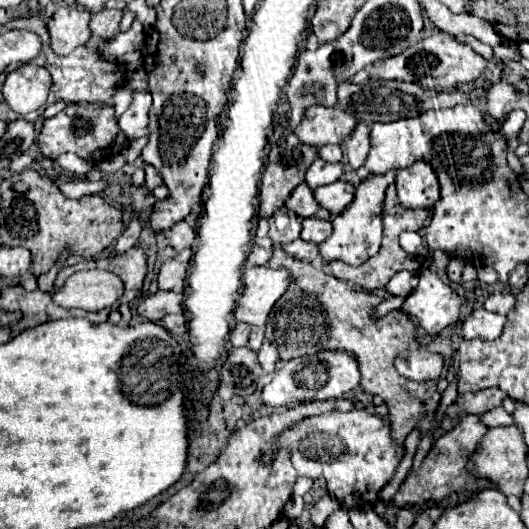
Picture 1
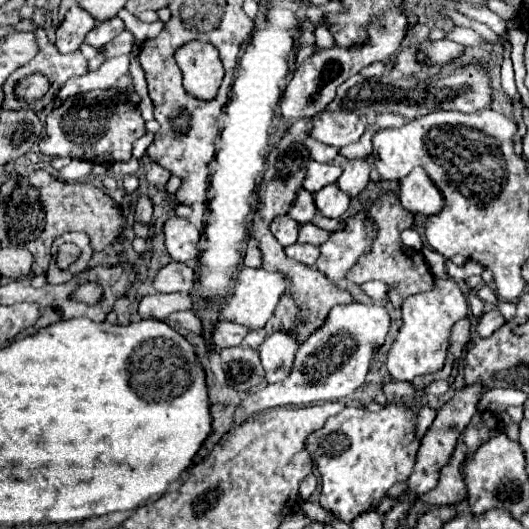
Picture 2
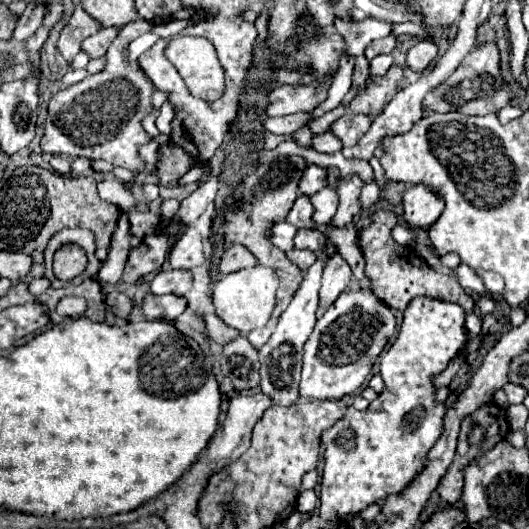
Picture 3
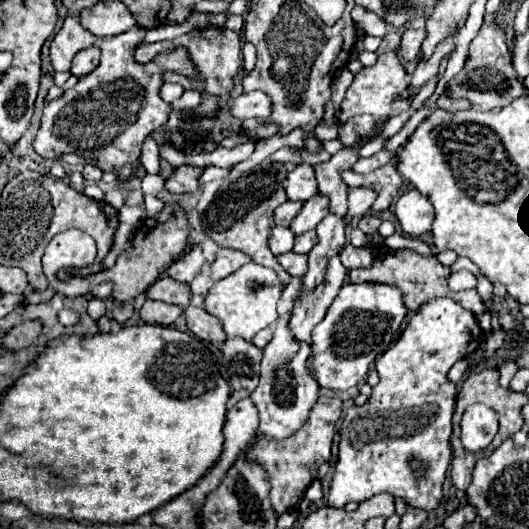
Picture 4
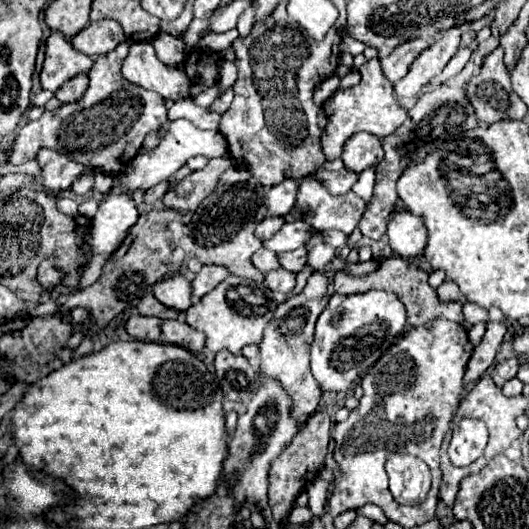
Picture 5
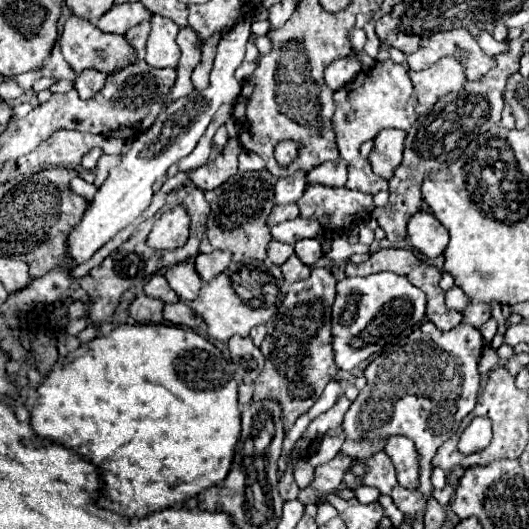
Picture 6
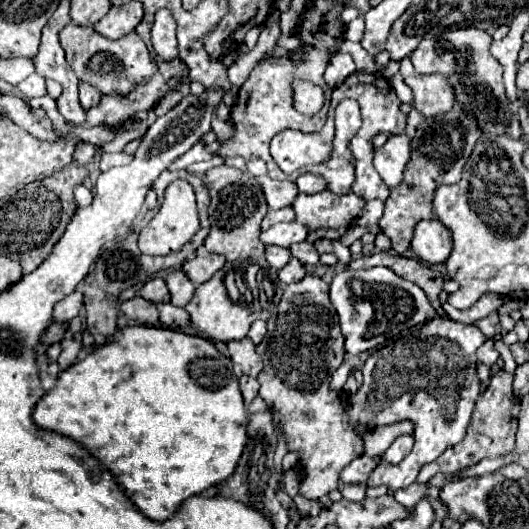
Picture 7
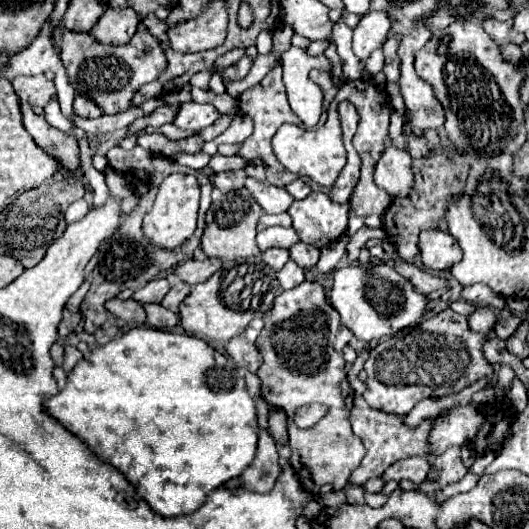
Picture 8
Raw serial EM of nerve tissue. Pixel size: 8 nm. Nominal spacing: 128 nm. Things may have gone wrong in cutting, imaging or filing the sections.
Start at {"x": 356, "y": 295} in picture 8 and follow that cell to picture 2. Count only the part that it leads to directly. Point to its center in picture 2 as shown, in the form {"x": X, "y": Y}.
{"x": 334, "y": 360}

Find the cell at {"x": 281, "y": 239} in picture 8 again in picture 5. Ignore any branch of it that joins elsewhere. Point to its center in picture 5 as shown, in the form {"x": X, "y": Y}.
{"x": 292, "y": 235}

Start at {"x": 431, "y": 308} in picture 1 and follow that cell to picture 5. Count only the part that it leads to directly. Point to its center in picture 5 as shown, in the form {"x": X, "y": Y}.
{"x": 426, "y": 368}

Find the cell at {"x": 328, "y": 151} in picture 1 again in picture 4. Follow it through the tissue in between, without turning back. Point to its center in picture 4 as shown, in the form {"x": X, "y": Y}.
{"x": 327, "y": 130}

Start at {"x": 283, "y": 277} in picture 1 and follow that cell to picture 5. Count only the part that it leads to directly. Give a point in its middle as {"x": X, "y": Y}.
{"x": 234, "y": 316}

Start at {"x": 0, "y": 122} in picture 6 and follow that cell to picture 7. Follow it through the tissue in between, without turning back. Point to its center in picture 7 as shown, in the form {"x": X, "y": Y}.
{"x": 18, "y": 110}

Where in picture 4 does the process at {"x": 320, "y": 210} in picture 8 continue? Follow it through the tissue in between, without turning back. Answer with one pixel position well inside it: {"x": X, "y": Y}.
{"x": 330, "y": 174}

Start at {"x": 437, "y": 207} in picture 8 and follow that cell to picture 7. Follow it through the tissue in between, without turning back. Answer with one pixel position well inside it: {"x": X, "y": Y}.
{"x": 443, "y": 145}

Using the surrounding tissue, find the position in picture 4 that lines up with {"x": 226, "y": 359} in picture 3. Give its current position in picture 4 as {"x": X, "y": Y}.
{"x": 228, "y": 361}

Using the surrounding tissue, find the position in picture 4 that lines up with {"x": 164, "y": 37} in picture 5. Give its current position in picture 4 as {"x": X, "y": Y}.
{"x": 176, "y": 23}

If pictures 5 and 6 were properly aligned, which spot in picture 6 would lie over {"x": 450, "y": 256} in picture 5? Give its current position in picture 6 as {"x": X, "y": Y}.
{"x": 464, "y": 250}

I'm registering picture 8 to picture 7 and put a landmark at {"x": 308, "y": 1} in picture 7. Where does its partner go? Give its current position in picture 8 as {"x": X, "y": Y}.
{"x": 308, "y": 1}

